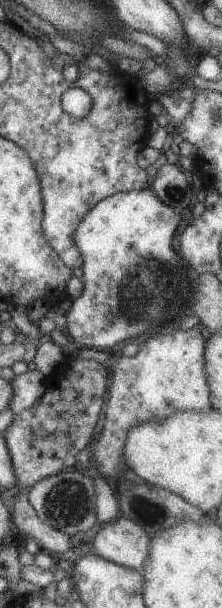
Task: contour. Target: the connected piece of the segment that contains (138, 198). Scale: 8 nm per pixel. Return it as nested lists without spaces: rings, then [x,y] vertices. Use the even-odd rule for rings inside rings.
[[[149,189],[144,190],[131,190],[130,192],[117,192],[116,194],[107,196],[101,201],[98,201],[81,219],[75,227],[72,233],[73,243],[77,246],[78,252],[82,257],[81,278],[82,283],[81,294],[74,299],[72,305],[69,307],[68,314],[64,316],[66,319],[65,327],[67,328],[67,337],[71,337],[75,343],[83,345],[83,347],[93,348],[100,351],[116,350],[118,347],[126,343],[127,341],[135,341],[137,335],[143,332],[162,331],[170,329],[172,325],[179,324],[187,314],[189,314],[190,303],[194,296],[195,290],[195,277],[193,275],[187,275],[187,267],[185,263],[175,257],[173,247],[173,235],[175,235],[175,229],[179,225],[179,215],[173,211],[172,207],[161,203],[158,197]],[[110,313],[114,319],[113,323],[105,321],[105,316]]]

